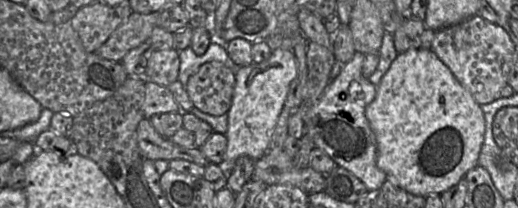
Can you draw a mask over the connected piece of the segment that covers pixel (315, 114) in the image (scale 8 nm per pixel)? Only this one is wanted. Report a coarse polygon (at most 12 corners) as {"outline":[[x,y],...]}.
{"outline":[[354,53],[303,121],[372,191],[387,176],[365,115],[377,88]]}

